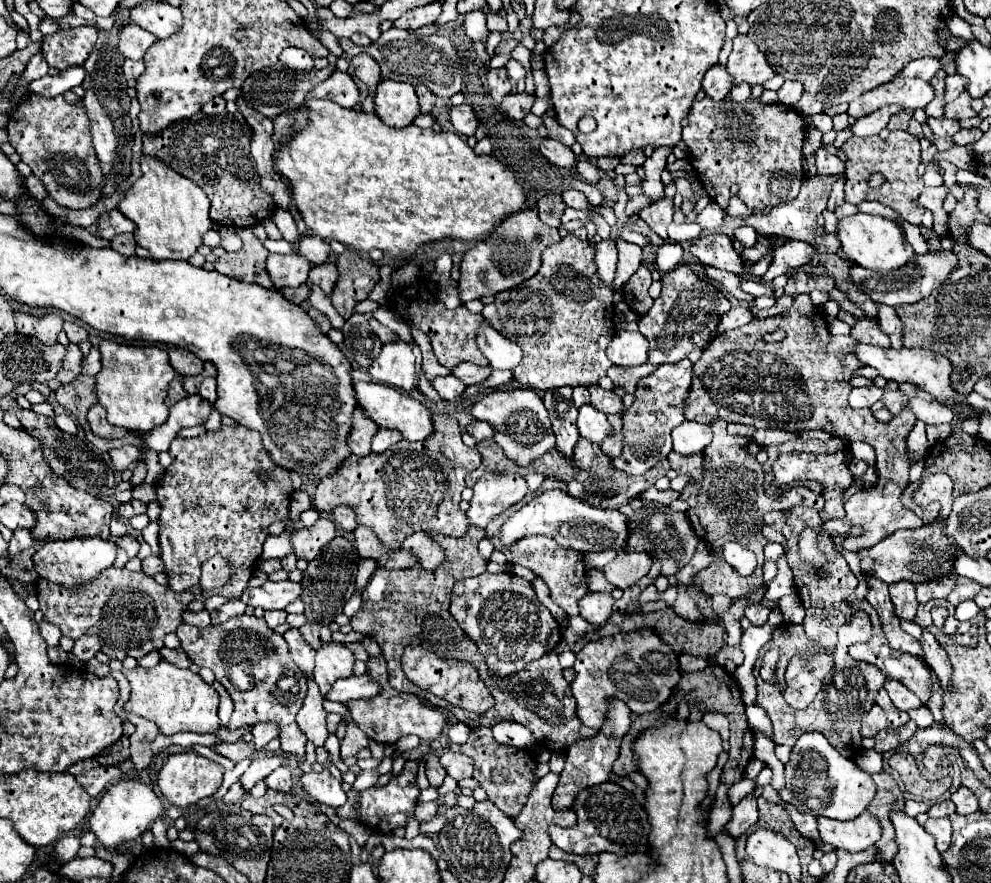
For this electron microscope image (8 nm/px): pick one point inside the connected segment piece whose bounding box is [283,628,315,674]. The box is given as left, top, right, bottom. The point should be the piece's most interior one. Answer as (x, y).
(303, 654)

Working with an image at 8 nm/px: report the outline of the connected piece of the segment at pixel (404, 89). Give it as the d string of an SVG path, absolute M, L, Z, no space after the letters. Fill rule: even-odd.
M381 80L375 94L377 116L393 128L405 128L421 114L417 104L417 94L411 84L401 84L393 80Z

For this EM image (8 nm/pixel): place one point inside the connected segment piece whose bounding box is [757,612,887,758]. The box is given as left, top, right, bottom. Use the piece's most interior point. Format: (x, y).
(849, 691)

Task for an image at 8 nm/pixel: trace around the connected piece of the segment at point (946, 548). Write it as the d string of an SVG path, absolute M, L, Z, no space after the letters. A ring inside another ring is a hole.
M945 518L933 522L931 526L921 526L917 530L897 530L891 536L887 536L883 542L875 544L873 548L859 550L857 554L861 558L863 572L883 580L885 584L901 580L919 584L953 574L953 560L957 560L957 556L961 556L963 550L953 536L943 534L943 528L945 528Z

